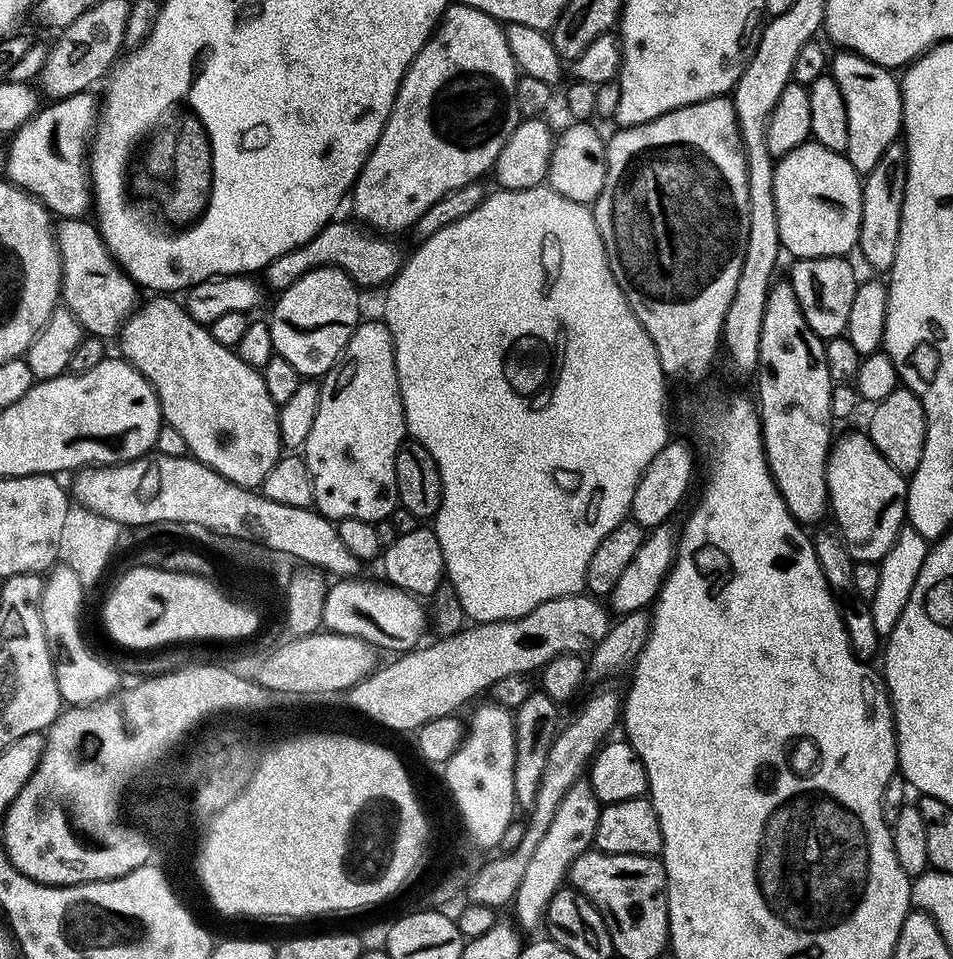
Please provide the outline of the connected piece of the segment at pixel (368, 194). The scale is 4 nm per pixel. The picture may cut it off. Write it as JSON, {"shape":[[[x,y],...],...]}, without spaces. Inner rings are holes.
{"shape":[[[449,3],[436,31],[400,83],[390,118],[356,179],[350,193],[355,219],[380,234],[400,232],[415,220],[423,221],[430,206],[443,196],[480,180],[483,172],[491,173],[498,154],[502,154],[502,146],[506,146],[522,119],[517,96],[521,77],[510,52],[505,25],[474,6]]]}

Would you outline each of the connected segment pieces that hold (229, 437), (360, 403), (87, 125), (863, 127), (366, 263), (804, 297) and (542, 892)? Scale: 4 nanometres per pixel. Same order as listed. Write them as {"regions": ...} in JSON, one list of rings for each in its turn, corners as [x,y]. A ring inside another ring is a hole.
{"regions":[[[[172,298],[152,299],[156,300],[149,304],[141,303],[123,325],[123,355],[128,363],[133,364],[151,382],[160,399],[163,419],[168,426],[182,434],[187,451],[230,483],[249,490],[255,489],[263,481],[269,465],[255,464],[240,456],[240,444],[264,444],[278,432],[278,406],[266,390],[263,375],[240,359],[233,349],[217,342],[205,325],[188,315],[187,307],[180,305],[179,308]]],[[[383,319],[367,320],[353,328],[348,347],[342,353],[342,363],[323,381],[325,384],[319,385],[319,408],[302,449],[302,458],[311,474],[315,511],[333,522],[387,521],[392,507],[397,507],[399,499],[396,458],[406,438],[406,425],[400,383],[396,377],[396,345],[392,342],[392,331]]],[[[88,90],[78,92],[49,103],[49,108],[41,107],[31,120],[21,125],[10,136],[12,141],[8,144],[8,161],[4,164],[4,172],[8,175],[5,176],[7,183],[15,184],[17,188],[32,193],[57,217],[69,216],[70,219],[76,220],[87,212],[89,215],[94,204],[94,192],[90,187],[89,144],[98,119],[98,100],[95,100],[92,94]]],[[[840,50],[830,60],[830,74],[842,90],[846,102],[846,126],[848,127],[848,147],[846,155],[850,166],[861,174],[872,172],[887,148],[897,143],[904,127],[904,99],[900,93],[901,81],[896,80],[891,71],[856,52]]],[[[329,222],[318,235],[310,238],[310,242],[306,242],[301,248],[295,248],[274,258],[274,262],[270,262],[267,268],[263,269],[263,283],[269,289],[272,287],[276,288],[275,290],[283,290],[298,282],[298,278],[302,278],[302,274],[306,274],[311,268],[331,266],[347,272],[361,289],[376,288],[379,284],[387,285],[402,267],[399,246],[391,244],[388,241],[391,239],[372,230],[365,231],[355,223],[352,223],[353,225],[336,223]]],[[[815,256],[809,260],[797,259],[793,264],[796,265],[792,268],[790,279],[808,329],[825,341],[843,337],[848,331],[850,310],[854,306],[854,294],[858,287],[851,262],[844,256]]],[[[577,782],[570,786],[569,792],[562,798],[554,813],[554,822],[547,828],[542,842],[534,849],[534,855],[526,866],[526,874],[522,874],[522,882],[516,891],[514,920],[521,929],[536,928],[540,923],[545,923],[548,906],[556,891],[565,883],[570,866],[583,852],[593,847],[601,807],[588,782]]]]}

